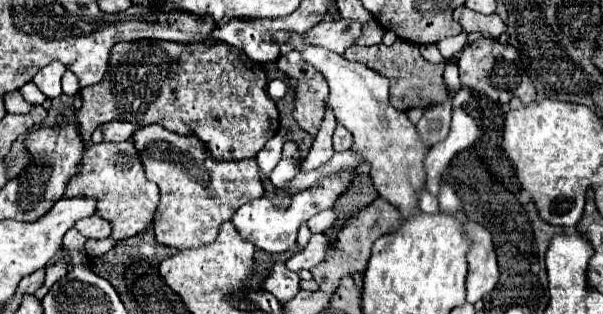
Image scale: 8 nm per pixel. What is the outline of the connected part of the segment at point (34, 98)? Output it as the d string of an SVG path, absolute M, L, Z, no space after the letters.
M26 83L26 85L20 89L20 93L22 93L22 97L24 97L30 105L42 105L42 103L46 101L46 97L42 95L42 91L36 89L34 83Z

